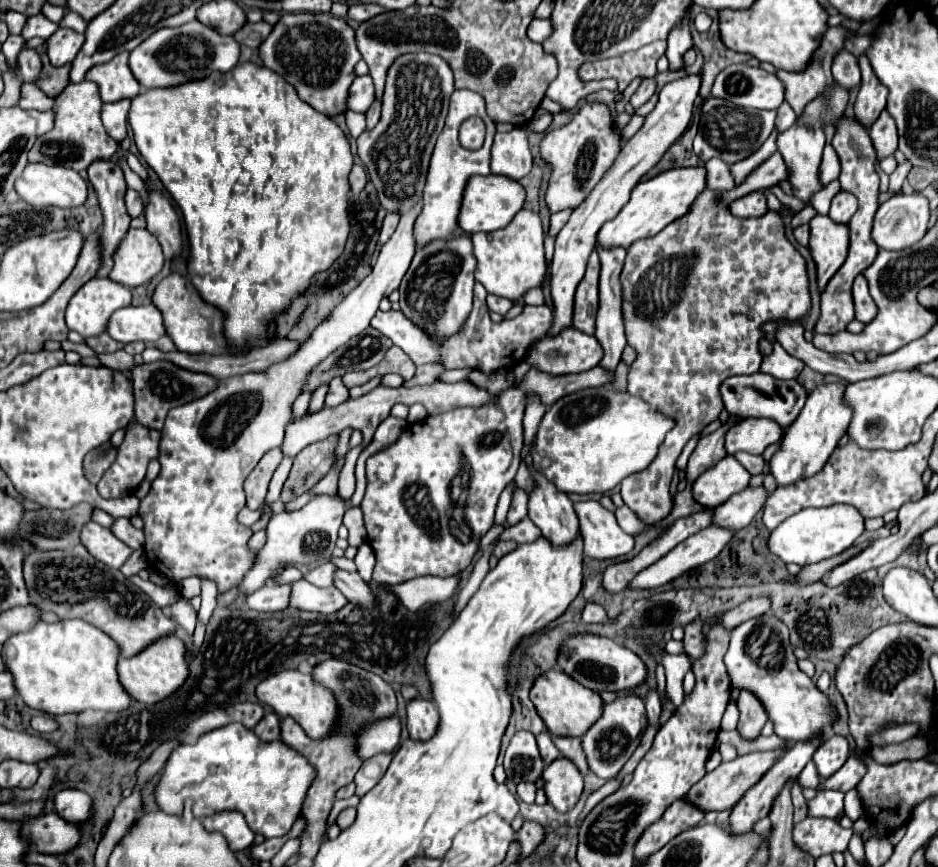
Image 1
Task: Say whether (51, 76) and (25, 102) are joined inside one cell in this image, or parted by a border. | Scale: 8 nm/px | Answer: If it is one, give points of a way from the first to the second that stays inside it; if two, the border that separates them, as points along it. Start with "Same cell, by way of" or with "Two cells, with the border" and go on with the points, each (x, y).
Two cells, with the border (35, 83), (35, 85), (38, 88), (40, 88), (40, 90), (42, 90), (42, 92), (46, 93), (46, 96), (49, 96), (50, 98), (56, 98)

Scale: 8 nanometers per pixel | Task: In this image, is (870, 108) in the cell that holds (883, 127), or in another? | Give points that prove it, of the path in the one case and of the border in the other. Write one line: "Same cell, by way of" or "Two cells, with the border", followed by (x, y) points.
Two cells, with the border (869, 127), (878, 119), (878, 116), (880, 116), (880, 114), (886, 109)

